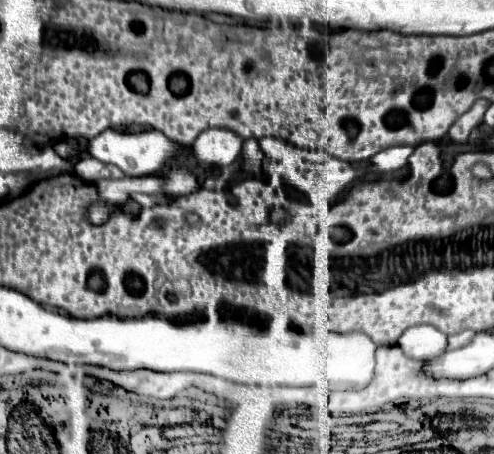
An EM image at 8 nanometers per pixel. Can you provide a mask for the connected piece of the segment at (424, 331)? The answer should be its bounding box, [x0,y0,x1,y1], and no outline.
[397,325,447,361]

